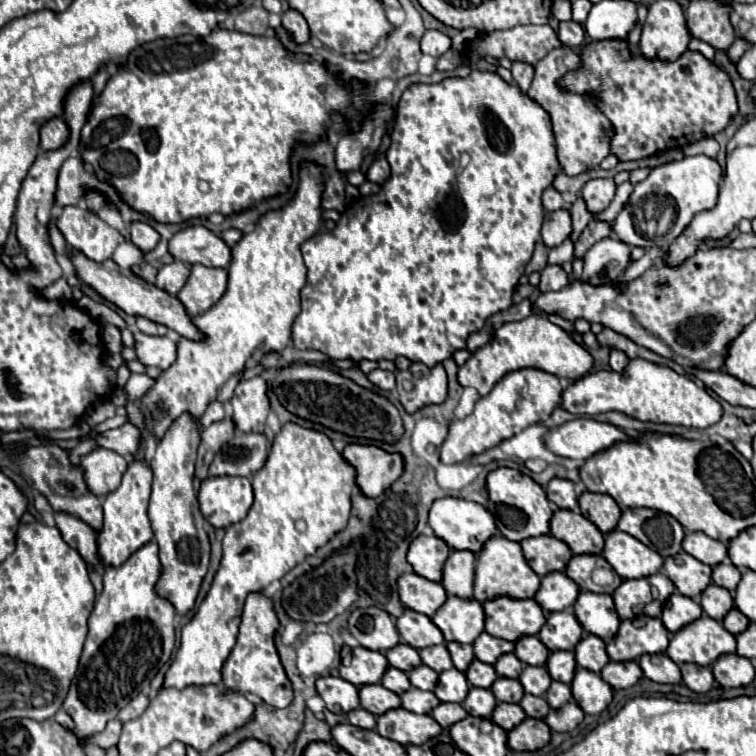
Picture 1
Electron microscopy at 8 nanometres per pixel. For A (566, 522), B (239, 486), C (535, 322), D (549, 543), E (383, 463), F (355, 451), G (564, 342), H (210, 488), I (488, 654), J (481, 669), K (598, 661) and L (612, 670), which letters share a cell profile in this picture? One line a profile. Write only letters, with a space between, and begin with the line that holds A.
A
B H
C G
D
E F
I
J
K
L

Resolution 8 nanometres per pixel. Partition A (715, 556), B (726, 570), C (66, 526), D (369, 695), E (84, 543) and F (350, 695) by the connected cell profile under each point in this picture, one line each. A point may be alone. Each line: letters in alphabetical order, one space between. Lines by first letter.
A
B
C E
D
F

